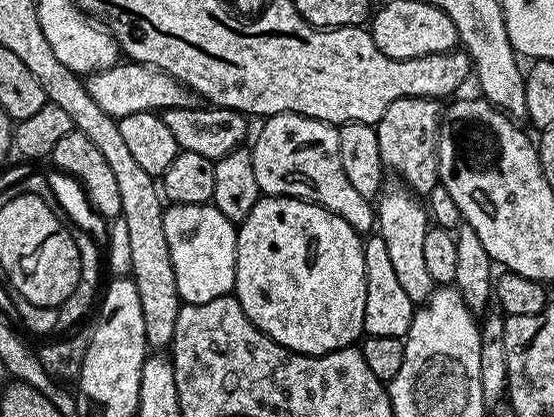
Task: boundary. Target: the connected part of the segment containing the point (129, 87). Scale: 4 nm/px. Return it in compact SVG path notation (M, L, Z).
M130 60L120 61L110 66L108 70L96 74L88 74L85 81L89 96L93 96L93 100L101 104L102 110L109 112L109 116L118 119L129 116L133 112L162 112L173 108L198 106L201 102L199 95L163 70Z

